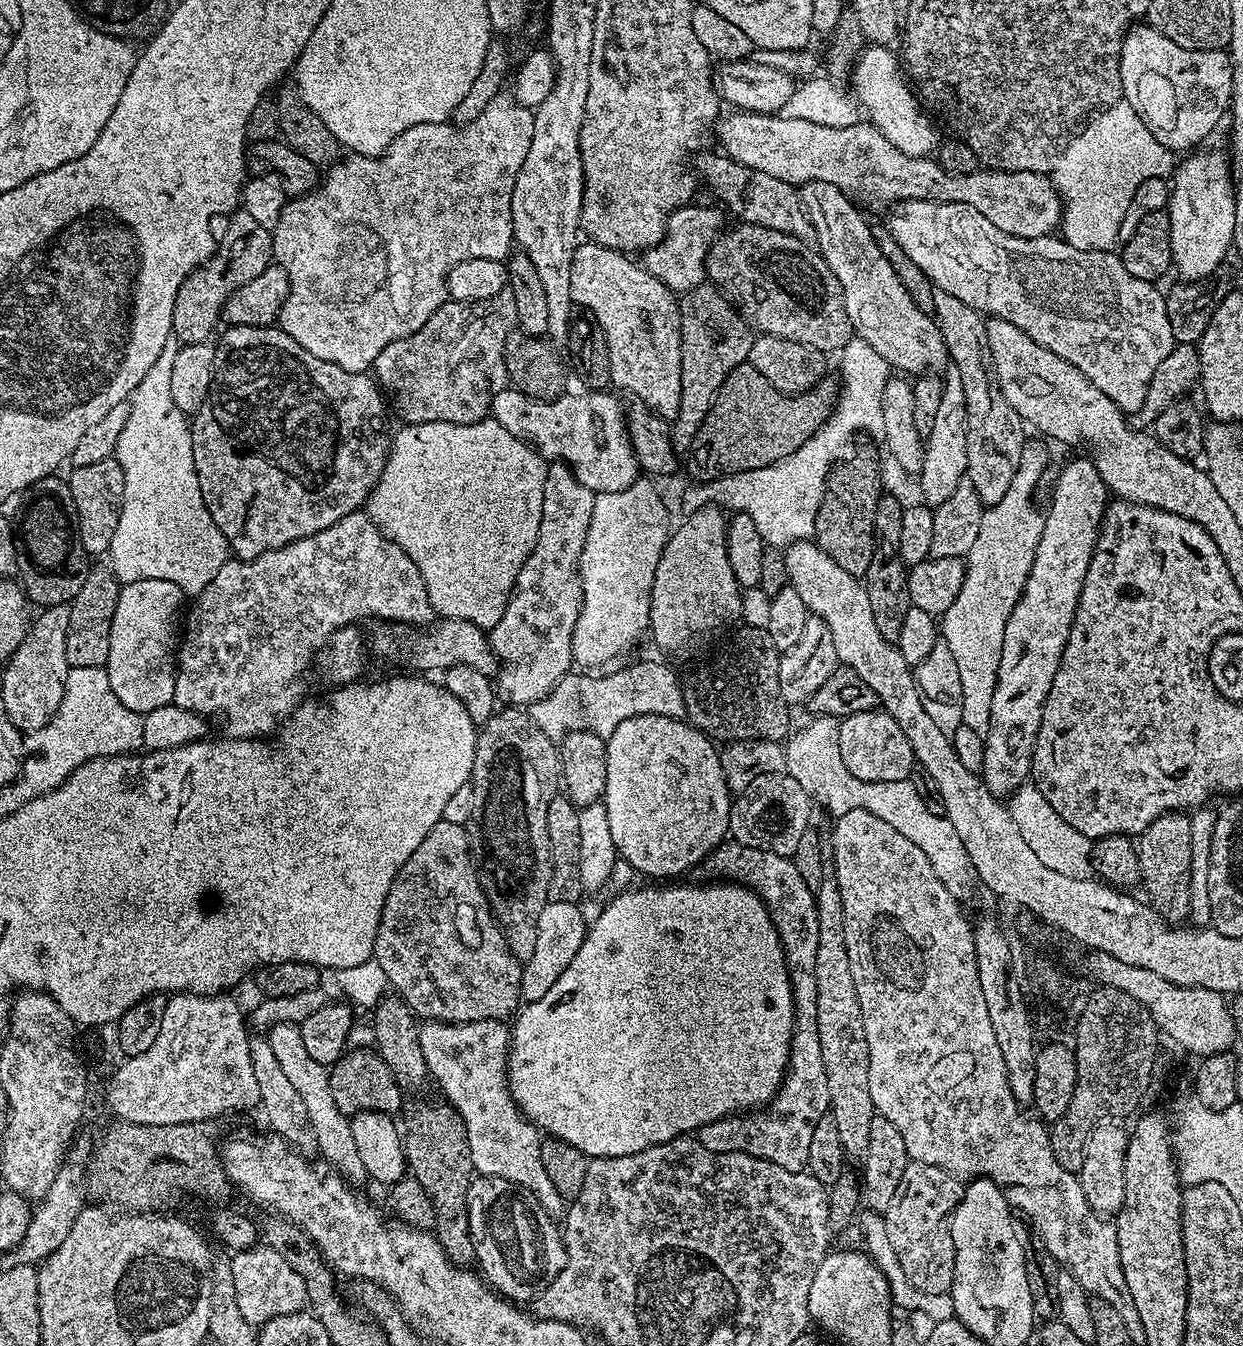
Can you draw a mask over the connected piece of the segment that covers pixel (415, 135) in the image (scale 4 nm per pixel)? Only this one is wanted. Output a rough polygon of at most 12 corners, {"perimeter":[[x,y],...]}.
{"perimeter":[[533,109],[345,155],[271,229],[278,327],[342,370],[507,261]]}

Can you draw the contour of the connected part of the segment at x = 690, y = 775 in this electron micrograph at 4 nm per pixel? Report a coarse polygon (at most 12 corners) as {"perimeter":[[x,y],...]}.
{"perimeter":[[675,716],[606,741],[616,855],[653,881],[725,843],[717,745]]}

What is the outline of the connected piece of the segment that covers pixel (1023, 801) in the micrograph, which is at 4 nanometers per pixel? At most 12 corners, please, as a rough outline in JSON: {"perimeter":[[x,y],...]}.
{"perimeter":[[1035,784],[1012,793],[1018,834],[1058,874],[1090,872],[1093,841]]}

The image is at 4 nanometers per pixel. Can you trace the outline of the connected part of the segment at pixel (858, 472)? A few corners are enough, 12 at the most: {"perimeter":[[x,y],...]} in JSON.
{"perimeter":[[868,456],[825,482],[814,542],[862,578],[880,472]]}

